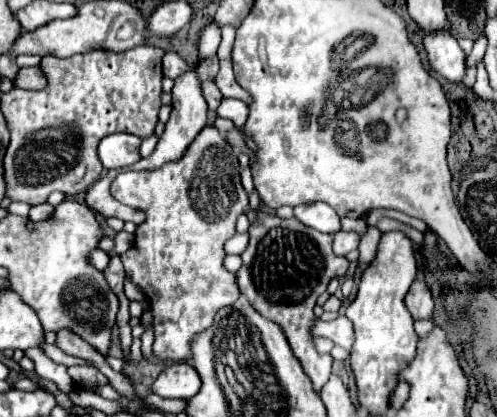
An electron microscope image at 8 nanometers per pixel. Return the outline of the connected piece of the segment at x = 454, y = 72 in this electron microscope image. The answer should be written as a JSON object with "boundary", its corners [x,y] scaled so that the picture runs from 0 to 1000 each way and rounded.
{"boundary":[[[895,77],[859,82],[851,91],[855,91],[855,120],[863,134],[867,163],[891,187],[899,187],[903,197],[928,197],[940,173],[940,158],[936,158],[940,129],[924,115],[920,96]]]}

